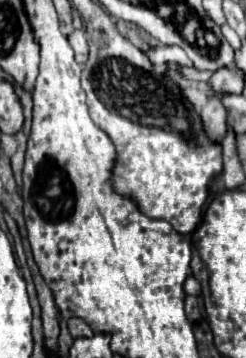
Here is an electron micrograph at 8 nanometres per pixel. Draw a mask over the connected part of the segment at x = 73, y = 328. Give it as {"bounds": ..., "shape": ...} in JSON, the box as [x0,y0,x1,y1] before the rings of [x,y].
{"bounds":[68,317,94,339],"shape":[[[72,317],[72,319],[68,321],[68,331],[70,331],[70,335],[72,335],[74,339],[78,339],[78,337],[92,337],[92,335],[94,335],[92,329],[88,327],[88,323],[84,323],[84,321],[78,319],[78,317]]]}

